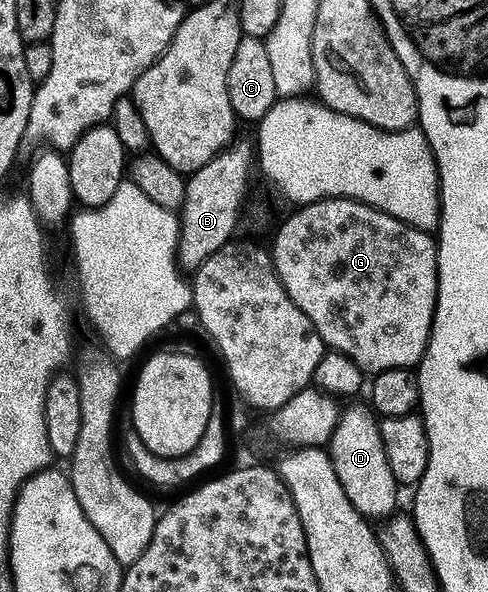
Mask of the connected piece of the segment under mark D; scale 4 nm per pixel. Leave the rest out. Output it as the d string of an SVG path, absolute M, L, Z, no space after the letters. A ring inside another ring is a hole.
M350 405L347 409L345 406L339 412L336 431L332 431L328 446L330 462L336 471L336 479L340 479L340 487L344 487L344 495L348 495L348 503L352 503L362 517L385 519L397 510L394 508L398 505L400 483L396 475L392 475L392 467L388 467L379 418L362 405Z

